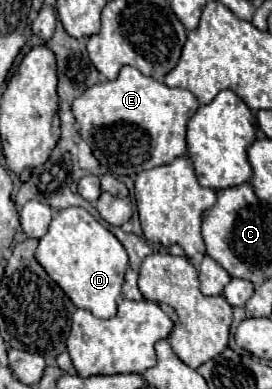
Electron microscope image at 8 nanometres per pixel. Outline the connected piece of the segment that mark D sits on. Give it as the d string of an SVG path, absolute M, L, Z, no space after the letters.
M69 207L59 211L57 217L53 217L47 235L39 239L35 259L67 293L67 297L71 297L75 307L87 309L101 319L111 319L117 313L117 299L121 295L129 257L119 239L109 229L105 229L87 209Z

